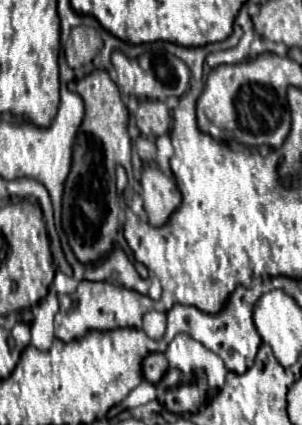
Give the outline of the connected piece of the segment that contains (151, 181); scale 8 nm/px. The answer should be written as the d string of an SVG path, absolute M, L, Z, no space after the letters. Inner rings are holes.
M146 163L142 171L142 199L150 225L162 227L180 207L182 197L172 177L166 177L156 163Z

